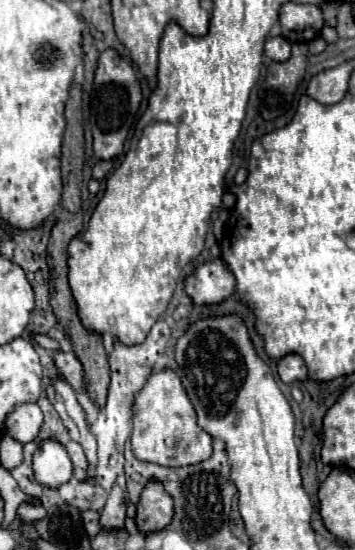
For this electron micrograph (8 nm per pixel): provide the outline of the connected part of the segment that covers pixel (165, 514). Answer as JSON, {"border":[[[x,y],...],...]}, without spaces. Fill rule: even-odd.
{"border":[[[156,480],[148,482],[136,508],[138,508],[136,524],[146,534],[162,530],[172,522],[174,502],[172,502],[172,496],[164,490],[162,482],[156,482]]]}

